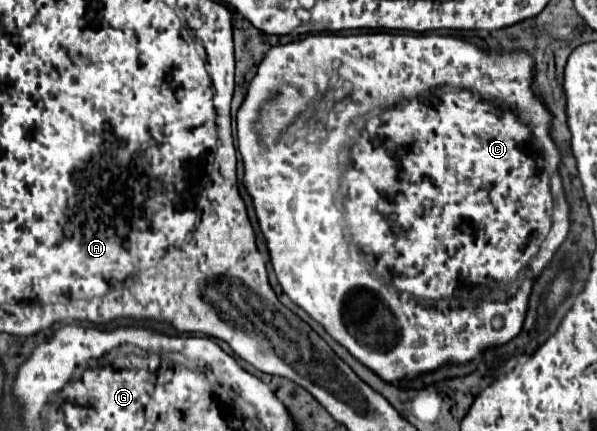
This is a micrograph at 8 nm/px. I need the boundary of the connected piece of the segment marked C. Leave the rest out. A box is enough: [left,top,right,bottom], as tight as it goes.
[237,32,569,383]

